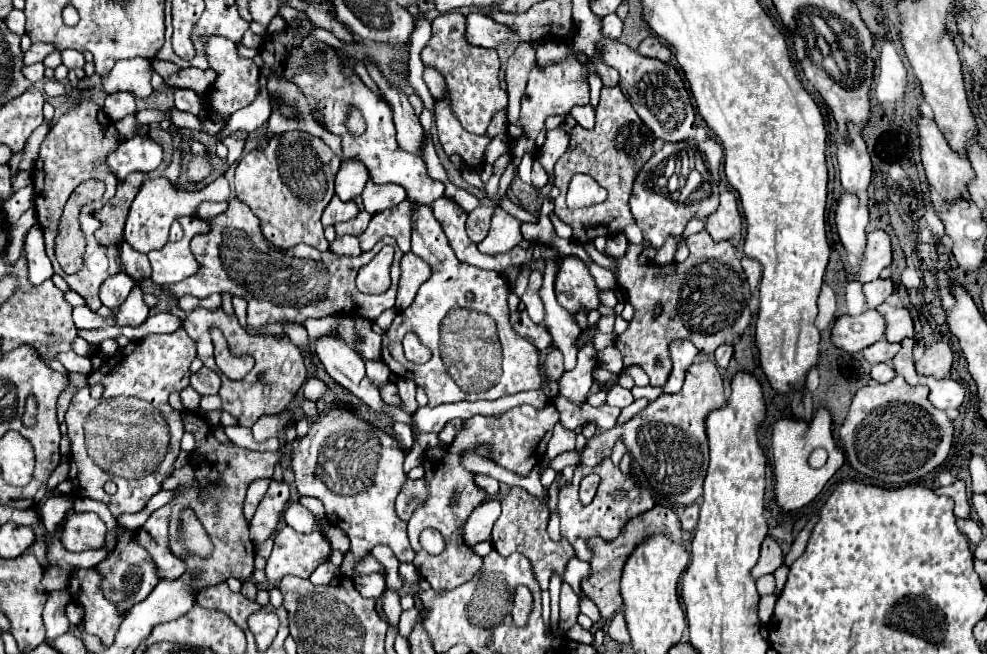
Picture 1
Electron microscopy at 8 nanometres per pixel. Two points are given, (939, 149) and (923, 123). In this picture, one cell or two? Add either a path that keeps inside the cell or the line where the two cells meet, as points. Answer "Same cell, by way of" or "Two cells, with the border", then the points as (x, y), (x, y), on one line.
Same cell, by way of (933, 136)

